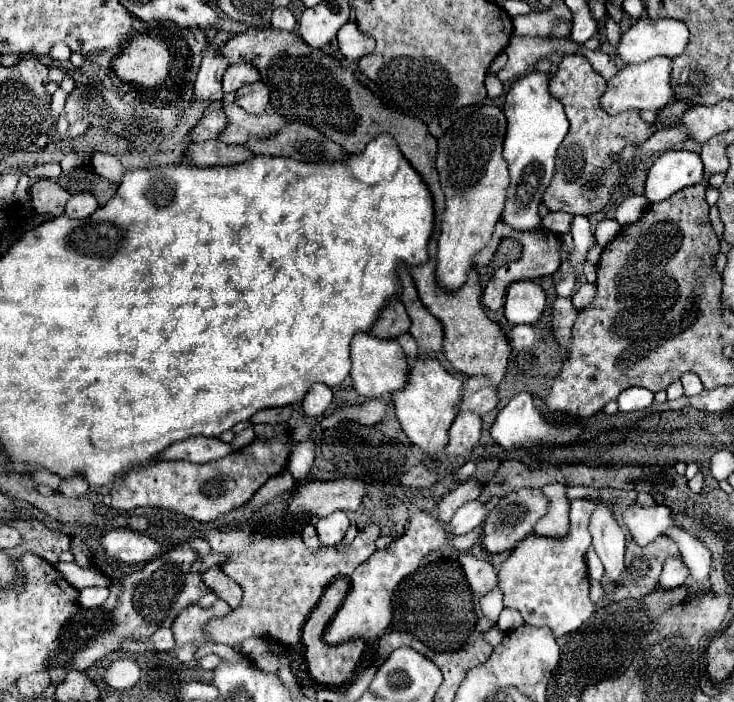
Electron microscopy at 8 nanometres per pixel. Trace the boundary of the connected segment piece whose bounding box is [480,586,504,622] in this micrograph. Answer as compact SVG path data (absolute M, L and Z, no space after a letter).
M496 586L490 594L486 594L484 598L482 598L482 612L492 620L492 622L496 622L496 618L498 618L498 614L502 612L502 608L504 608L504 604L502 604L502 590Z

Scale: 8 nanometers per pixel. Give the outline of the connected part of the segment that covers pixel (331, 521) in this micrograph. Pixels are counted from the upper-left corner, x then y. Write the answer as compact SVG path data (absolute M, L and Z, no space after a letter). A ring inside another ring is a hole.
M334 512L330 516L318 518L314 526L316 526L322 546L336 546L338 542L342 542L342 538L350 526L350 520L344 512Z

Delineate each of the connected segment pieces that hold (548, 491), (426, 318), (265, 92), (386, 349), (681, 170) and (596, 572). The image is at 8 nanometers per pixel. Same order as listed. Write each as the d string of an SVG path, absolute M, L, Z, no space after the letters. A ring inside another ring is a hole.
M546 484L542 486L542 492L548 496L550 508L548 514L534 526L534 534L546 538L564 538L570 528L570 516L568 516L570 504L566 500L566 486Z
M402 266L398 270L398 276L400 276L400 282L404 286L404 292L402 292L400 300L404 302L404 306L408 310L408 316L412 320L410 334L414 336L418 348L422 348L424 352L442 352L442 342L444 342L442 322L436 316L432 316L428 312L428 308L420 302L416 284L414 284L408 268Z
M264 82L246 84L236 92L236 104L242 106L248 114L262 114L266 110L270 98L270 90L264 86Z
M354 334L350 344L350 378L354 390L366 398L380 398L382 394L392 394L408 384L408 360L402 346L396 340L376 340L372 334Z
M668 150L660 154L646 178L644 196L650 202L660 202L670 198L682 188L702 182L702 158L696 152L688 150Z
M590 546L588 552L586 552L586 564L588 564L588 574L590 574L590 578L600 580L602 574L604 574L604 566L602 566L600 558L596 556L596 552L594 552L592 546Z

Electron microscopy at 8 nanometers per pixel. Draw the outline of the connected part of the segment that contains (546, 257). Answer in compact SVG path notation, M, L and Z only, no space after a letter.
M498 222L496 224L496 230L492 234L492 240L486 244L484 250L480 250L476 256L474 256L474 264L488 264L496 252L496 248L500 246L500 242L504 238L514 238L522 244L522 254L516 262L510 262L502 268L498 268L492 276L492 280L488 282L484 294L482 294L482 304L490 310L500 310L504 306L504 296L506 296L506 290L512 282L516 280L534 280L534 278L542 278L542 276L552 276L558 268L560 268L560 256L558 256L558 236L550 230L536 230L536 232L518 232L518 230L512 230L510 226Z

